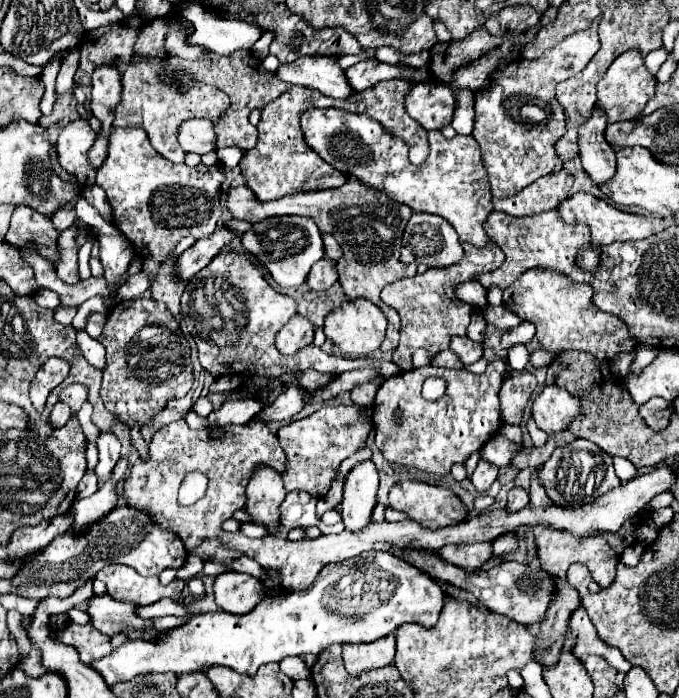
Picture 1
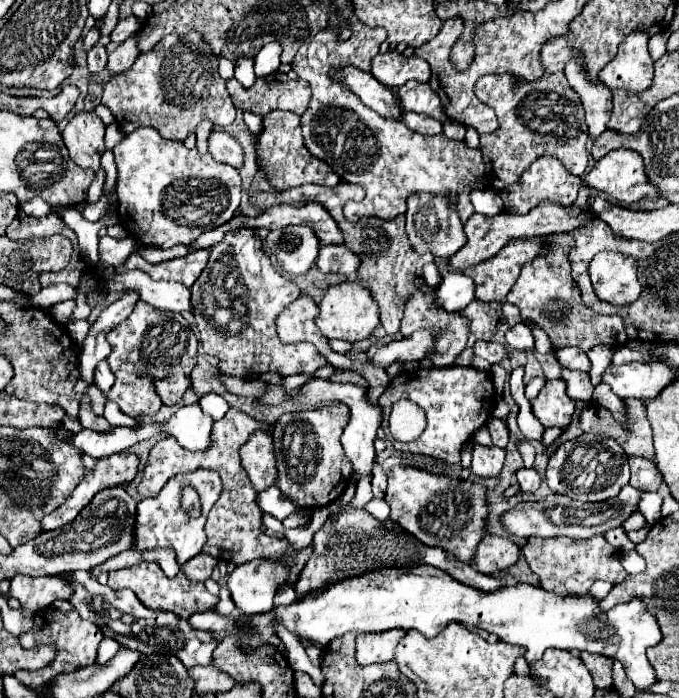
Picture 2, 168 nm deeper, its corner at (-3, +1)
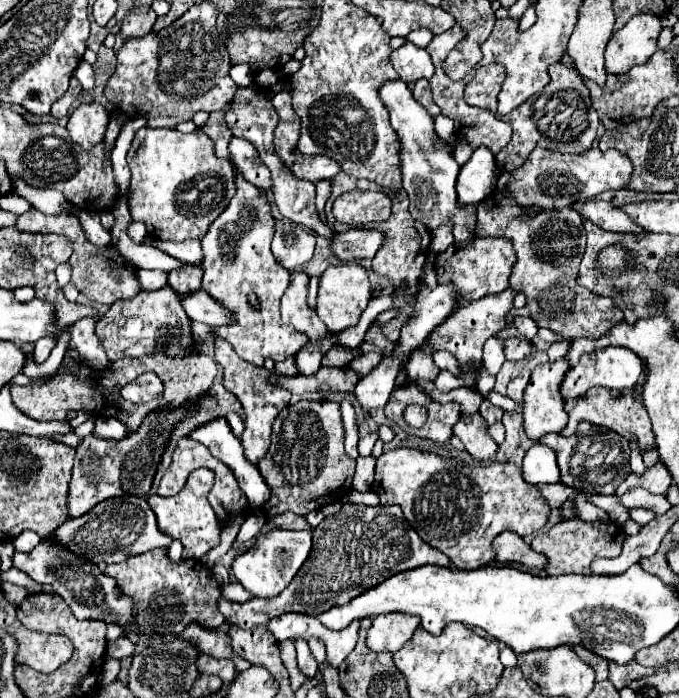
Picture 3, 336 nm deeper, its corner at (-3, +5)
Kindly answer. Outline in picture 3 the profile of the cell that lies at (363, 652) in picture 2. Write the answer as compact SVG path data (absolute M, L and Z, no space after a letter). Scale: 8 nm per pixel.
M377 615L367 635L367 647L371 651L399 651L399 647L411 639L419 627L417 615Z

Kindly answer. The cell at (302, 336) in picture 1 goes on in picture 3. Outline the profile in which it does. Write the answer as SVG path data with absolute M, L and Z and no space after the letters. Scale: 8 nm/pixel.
M303 271L291 273L291 285L281 299L281 319L283 323L293 325L297 331L305 333L309 339L323 339L331 333L325 323L317 317L315 311L307 307L307 287L309 277Z

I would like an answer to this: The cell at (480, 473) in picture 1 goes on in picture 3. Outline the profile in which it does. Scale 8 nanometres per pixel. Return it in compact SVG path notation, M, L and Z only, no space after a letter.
M461 415L461 419L453 425L453 435L457 435L465 449L477 461L491 461L497 453L497 443L487 433L487 421L479 415Z

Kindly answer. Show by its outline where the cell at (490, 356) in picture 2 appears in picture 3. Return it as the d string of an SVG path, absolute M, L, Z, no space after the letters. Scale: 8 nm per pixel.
M509 337L505 339L505 357L509 361L521 361L521 359L527 359L533 351L533 343L531 341L525 341L521 337Z

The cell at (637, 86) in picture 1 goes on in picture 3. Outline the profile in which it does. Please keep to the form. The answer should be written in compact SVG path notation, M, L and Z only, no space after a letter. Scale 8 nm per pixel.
M641 13L631 17L607 43L605 69L613 75L623 75L631 67L643 65L657 51L661 29L661 19L657 15Z

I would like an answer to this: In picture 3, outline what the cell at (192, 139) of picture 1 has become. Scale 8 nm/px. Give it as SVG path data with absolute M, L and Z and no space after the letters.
M233 137L231 143L229 143L229 151L231 151L235 167L243 173L243 177L249 183L257 185L259 189L269 191L269 187L273 183L269 179L269 169L265 167L265 163L261 163L261 159L257 155L257 149L249 141Z

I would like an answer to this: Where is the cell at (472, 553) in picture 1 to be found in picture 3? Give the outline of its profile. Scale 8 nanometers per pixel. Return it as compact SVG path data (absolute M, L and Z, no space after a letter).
M517 533L497 535L493 541L493 549L497 553L497 561L503 561L503 563L513 561L527 567L535 567L535 569L545 567L545 555L533 551L531 545L527 545L523 537L519 537Z

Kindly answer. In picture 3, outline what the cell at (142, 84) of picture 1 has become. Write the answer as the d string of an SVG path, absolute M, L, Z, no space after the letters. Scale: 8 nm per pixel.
M201 3L159 33L151 31L149 35L123 41L123 47L117 51L117 69L105 87L105 97L117 107L117 111L129 115L129 119L137 113L149 121L149 127L171 129L181 121L189 121L197 111L221 111L231 103L237 85L231 81L229 69L229 53L217 31L217 7L213 3Z

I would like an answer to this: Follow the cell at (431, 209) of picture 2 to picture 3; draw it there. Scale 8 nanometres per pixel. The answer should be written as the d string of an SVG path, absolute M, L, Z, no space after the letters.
M387 81L379 91L383 103L389 109L391 125L401 141L401 175L403 175L403 189L407 191L411 205L409 213L421 221L429 231L437 229L445 221L455 221L455 241L467 241L473 237L475 231L475 205L469 205L465 209L457 209L457 193L455 193L455 181L459 175L459 163L453 157L453 143L443 141L435 133L433 117L421 107L413 95L407 83L403 81Z

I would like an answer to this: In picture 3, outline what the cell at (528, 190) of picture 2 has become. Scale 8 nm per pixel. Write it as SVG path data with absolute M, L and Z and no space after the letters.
M591 147L581 155L535 149L527 157L527 161L513 175L509 175L507 189L509 195L523 207L537 205L545 209L563 209L577 201L587 201L609 189L625 189L631 171L633 167L627 155L621 155L617 149L609 149L603 153L599 147Z

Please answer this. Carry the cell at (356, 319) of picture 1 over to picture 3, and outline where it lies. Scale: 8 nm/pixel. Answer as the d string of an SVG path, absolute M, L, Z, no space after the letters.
M355 261L329 265L319 279L319 295L317 295L317 315L327 325L331 333L339 333L347 327L353 327L361 313L365 311L371 299L371 285L367 279L367 269Z

